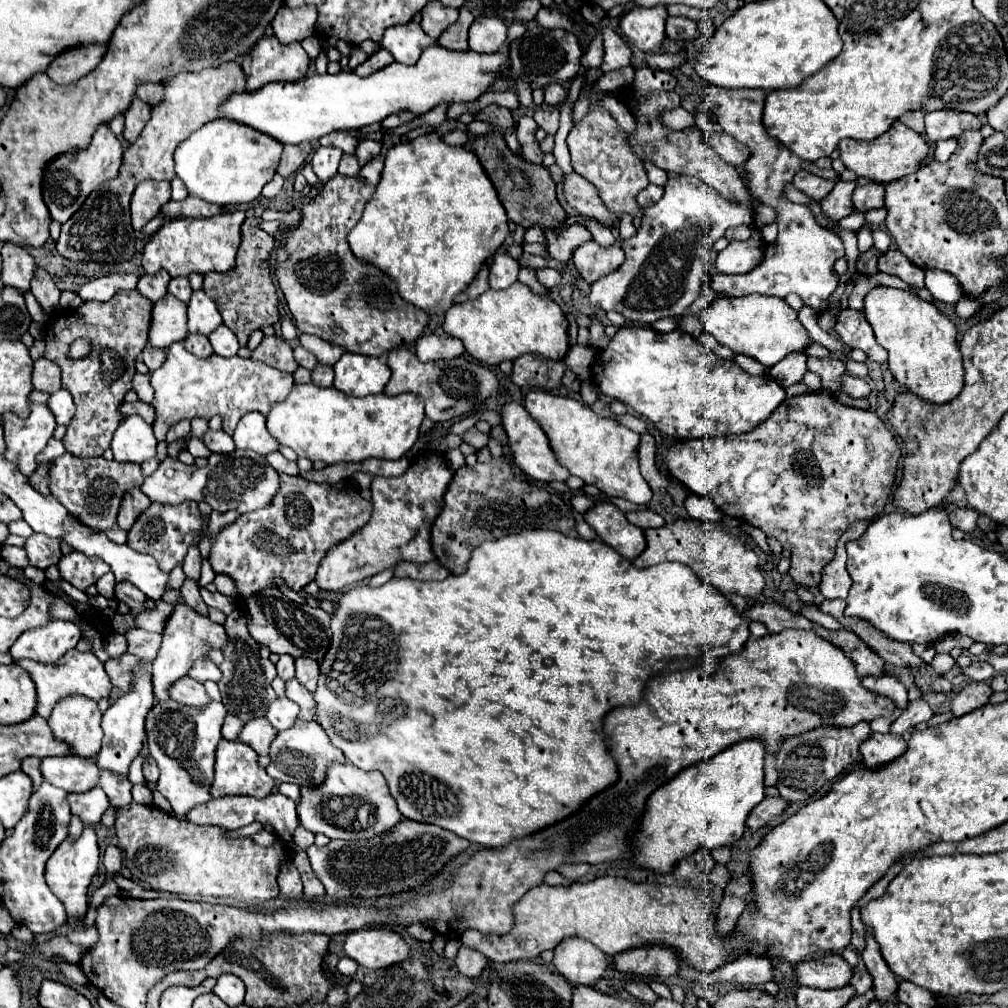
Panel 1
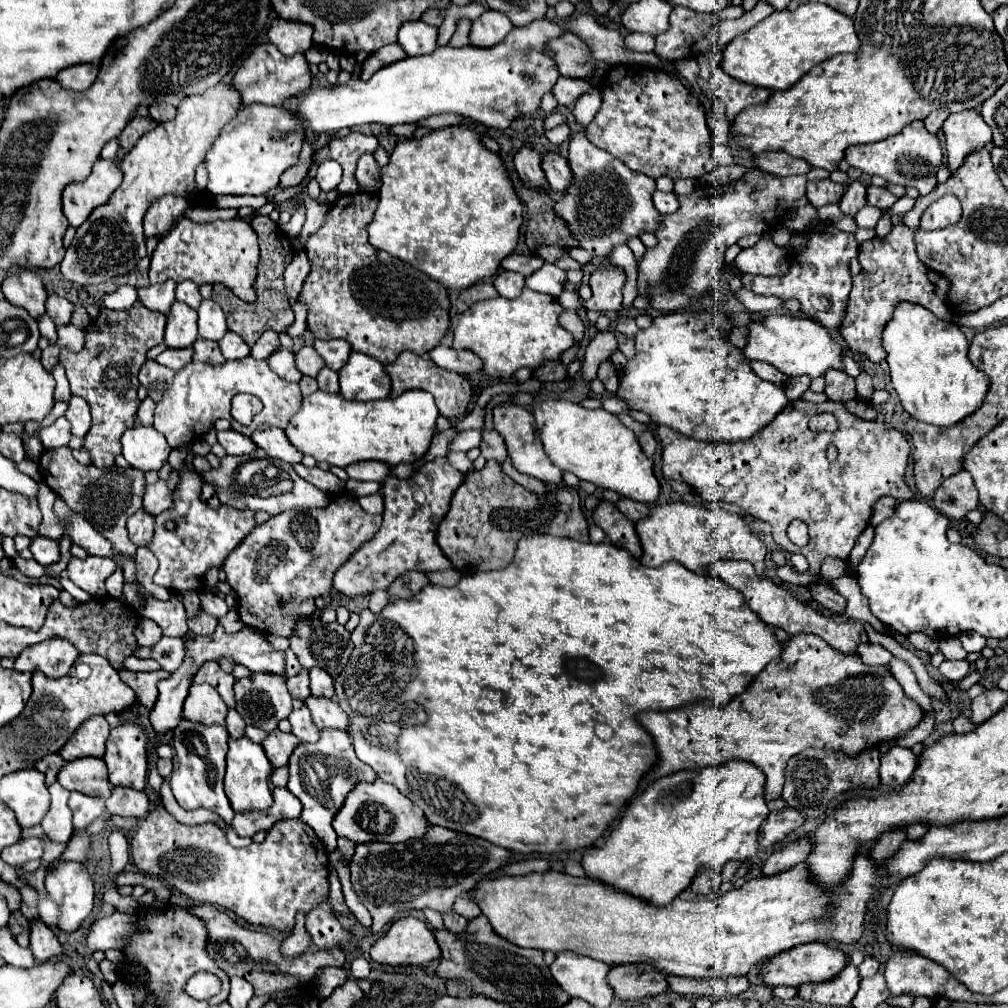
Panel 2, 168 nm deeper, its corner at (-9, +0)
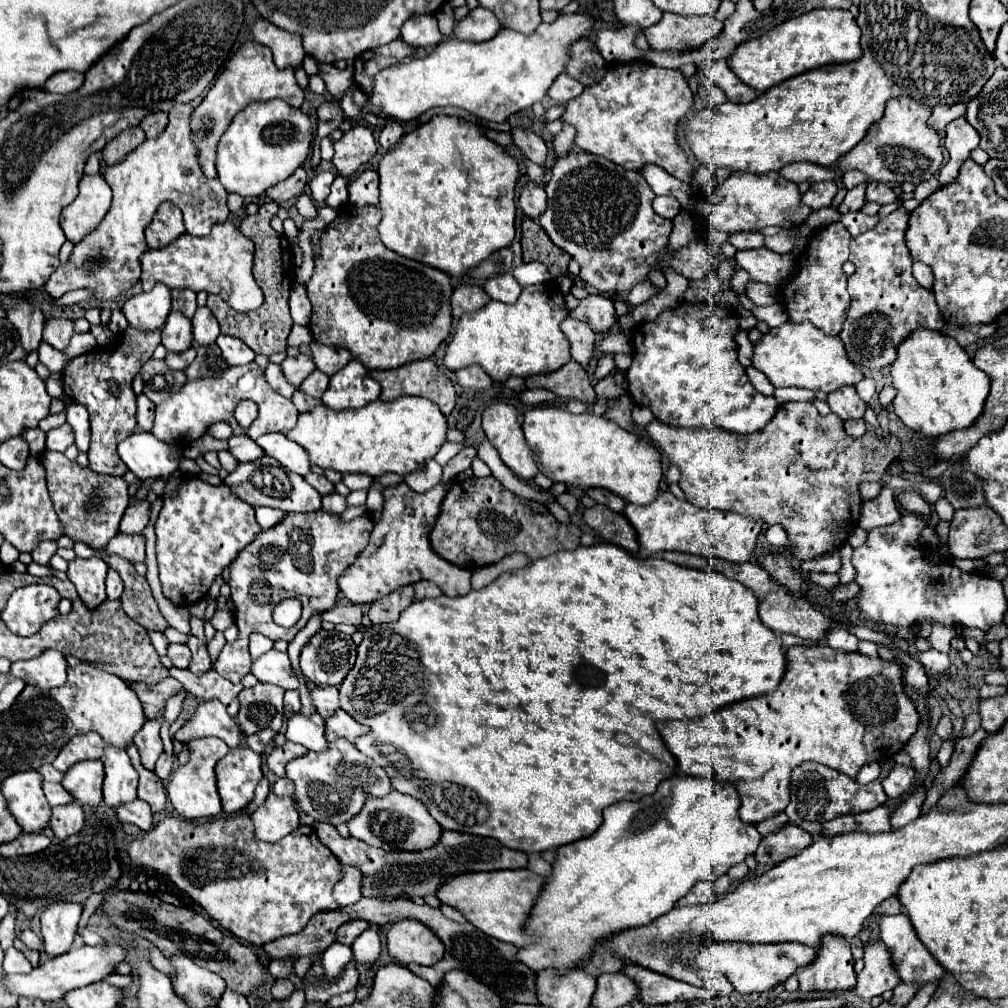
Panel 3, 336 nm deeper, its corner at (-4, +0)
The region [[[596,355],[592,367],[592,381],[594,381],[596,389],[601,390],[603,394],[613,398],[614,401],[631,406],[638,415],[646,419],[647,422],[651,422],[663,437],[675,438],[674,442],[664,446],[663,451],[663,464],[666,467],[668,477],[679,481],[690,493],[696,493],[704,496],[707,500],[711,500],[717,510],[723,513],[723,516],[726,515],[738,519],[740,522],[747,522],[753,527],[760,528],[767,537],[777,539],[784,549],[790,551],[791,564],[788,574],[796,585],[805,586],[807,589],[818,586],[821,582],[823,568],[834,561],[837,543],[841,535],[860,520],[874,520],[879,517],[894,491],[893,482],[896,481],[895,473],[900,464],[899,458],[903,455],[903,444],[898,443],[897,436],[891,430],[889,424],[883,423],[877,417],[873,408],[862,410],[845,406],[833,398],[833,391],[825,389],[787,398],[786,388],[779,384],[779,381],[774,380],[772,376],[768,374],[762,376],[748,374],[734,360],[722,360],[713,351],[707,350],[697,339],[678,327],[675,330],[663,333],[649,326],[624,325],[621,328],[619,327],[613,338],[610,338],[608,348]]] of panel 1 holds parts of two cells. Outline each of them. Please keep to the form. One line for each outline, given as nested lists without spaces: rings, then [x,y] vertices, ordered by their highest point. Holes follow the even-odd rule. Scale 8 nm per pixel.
[[[624,325],[610,338],[608,348],[596,355],[592,367],[592,381],[596,389],[614,401],[631,406],[638,415],[651,422],[663,437],[690,440],[746,434],[767,420],[786,397],[786,388],[772,376],[748,374],[734,360],[722,360],[678,327],[663,333],[649,326]]]
[[[820,389],[802,396],[785,397],[785,400],[779,404],[771,416],[751,432],[723,437],[693,438],[690,440],[675,439],[674,442],[664,446],[663,451],[663,464],[666,467],[669,478],[679,481],[690,493],[696,493],[704,496],[707,500],[711,500],[717,510],[723,513],[723,516],[730,516],[740,522],[747,522],[753,527],[760,528],[767,537],[777,539],[784,549],[790,551],[791,564],[788,574],[796,585],[805,586],[807,589],[818,586],[821,582],[823,568],[833,563],[837,543],[841,535],[860,520],[874,520],[882,514],[889,497],[892,495],[891,493],[894,491],[895,473],[900,464],[899,458],[903,455],[903,444],[898,443],[897,436],[891,430],[889,424],[883,423],[877,417],[873,408],[862,410],[845,406],[837,402],[832,393],[833,391]]]

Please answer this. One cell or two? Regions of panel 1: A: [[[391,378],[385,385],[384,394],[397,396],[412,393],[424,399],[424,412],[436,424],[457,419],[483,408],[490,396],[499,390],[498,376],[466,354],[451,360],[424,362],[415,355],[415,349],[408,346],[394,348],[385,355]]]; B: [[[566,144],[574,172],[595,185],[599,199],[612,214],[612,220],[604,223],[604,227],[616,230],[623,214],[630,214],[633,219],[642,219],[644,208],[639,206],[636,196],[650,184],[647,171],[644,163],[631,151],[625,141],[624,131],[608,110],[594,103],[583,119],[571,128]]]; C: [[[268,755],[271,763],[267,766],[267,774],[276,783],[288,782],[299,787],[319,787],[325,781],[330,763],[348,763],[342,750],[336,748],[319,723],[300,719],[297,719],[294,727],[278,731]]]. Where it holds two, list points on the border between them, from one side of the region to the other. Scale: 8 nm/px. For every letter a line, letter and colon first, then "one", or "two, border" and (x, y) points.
A: one
B: one
C: one

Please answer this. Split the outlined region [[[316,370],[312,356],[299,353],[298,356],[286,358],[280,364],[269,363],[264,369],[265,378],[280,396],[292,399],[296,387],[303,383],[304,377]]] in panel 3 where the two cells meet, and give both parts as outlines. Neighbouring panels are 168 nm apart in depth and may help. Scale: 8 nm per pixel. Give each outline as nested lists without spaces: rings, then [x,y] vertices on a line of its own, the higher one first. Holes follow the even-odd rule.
[[[299,353],[294,358],[286,355],[286,358],[281,361],[280,367],[287,383],[295,387],[299,387],[303,383],[304,377],[309,376],[313,370],[316,370],[312,356],[304,353]]]
[[[269,363],[264,369],[264,375],[269,386],[271,386],[275,392],[278,392],[280,396],[292,399],[296,387],[287,383],[287,380],[284,379],[280,364]]]

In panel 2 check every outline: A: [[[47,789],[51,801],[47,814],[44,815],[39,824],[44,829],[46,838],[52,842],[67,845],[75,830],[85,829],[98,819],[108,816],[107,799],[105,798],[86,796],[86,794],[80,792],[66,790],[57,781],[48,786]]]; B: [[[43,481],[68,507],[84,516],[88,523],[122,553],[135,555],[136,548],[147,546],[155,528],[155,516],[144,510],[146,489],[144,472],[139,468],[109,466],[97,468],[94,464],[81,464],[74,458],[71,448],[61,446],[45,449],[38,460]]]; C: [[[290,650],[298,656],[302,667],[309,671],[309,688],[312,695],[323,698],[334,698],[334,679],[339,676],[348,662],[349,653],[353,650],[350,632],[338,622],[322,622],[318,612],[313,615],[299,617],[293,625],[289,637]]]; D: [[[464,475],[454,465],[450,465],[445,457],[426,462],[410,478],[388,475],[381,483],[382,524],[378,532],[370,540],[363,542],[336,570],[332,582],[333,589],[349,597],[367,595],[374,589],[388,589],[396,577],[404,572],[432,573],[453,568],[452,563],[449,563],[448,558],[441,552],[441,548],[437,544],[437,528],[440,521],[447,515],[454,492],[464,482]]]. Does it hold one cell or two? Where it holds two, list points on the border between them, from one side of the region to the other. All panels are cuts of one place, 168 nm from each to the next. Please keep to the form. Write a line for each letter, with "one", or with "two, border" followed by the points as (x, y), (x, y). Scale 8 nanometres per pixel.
A: two, border (71, 791), (67, 805), (71, 809), (72, 824), (75, 829)
B: two, border (143, 507), (136, 509), (126, 521), (128, 537), (136, 547)
C: two, border (309, 671), (313, 667), (321, 667), (333, 679)
D: one

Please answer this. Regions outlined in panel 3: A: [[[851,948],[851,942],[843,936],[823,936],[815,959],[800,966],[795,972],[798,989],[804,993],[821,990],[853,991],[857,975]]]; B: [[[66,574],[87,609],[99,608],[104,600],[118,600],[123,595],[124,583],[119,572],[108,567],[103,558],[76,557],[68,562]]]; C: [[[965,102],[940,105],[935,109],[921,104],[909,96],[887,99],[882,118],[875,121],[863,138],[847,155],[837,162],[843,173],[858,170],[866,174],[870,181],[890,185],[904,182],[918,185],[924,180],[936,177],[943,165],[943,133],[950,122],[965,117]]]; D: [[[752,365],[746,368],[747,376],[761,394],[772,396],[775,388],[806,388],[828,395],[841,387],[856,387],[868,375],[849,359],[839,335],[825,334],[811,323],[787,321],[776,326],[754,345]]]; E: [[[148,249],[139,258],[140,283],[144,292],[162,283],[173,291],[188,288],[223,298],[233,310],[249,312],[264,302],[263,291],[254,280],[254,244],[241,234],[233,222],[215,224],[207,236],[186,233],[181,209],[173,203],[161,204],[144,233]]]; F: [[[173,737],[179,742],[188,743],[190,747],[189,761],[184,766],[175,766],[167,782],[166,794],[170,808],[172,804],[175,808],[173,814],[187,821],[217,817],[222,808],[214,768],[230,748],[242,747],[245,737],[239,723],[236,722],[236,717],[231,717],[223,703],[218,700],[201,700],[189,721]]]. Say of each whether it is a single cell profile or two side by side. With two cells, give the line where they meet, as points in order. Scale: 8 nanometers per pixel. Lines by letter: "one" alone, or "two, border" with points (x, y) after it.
A: one
B: two, border (108, 567), (105, 575), (105, 594), (108, 598)
C: two, border (932, 109), (927, 123), (942, 134)
D: two, border (752, 364), (764, 375), (775, 387)
E: two, border (185, 233), (160, 248), (148, 249)
F: two, border (188, 743), (191, 739), (197, 737), (215, 736), (222, 739), (230, 747)

